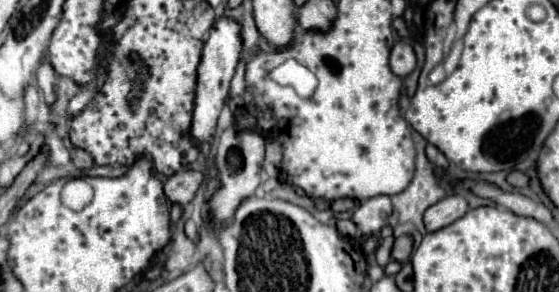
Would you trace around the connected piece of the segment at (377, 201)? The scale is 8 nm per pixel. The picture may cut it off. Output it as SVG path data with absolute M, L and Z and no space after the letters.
M376 196L376 198L370 198L370 200L362 202L354 210L352 220L358 226L360 234L372 236L372 234L380 232L380 228L386 224L384 216L390 216L390 214L392 214L390 198L388 196Z

